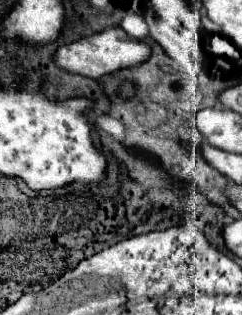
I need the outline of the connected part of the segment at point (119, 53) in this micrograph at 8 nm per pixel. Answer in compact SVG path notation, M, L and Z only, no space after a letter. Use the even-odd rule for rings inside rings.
M107 28L103 32L79 38L71 44L63 44L57 48L57 52L53 54L53 62L61 68L67 70L71 74L81 74L81 76L89 76L89 78L99 78L103 74L115 72L119 68L127 68L127 66L135 66L141 64L143 60L149 58L149 46L143 44L137 38L131 38L123 28Z

